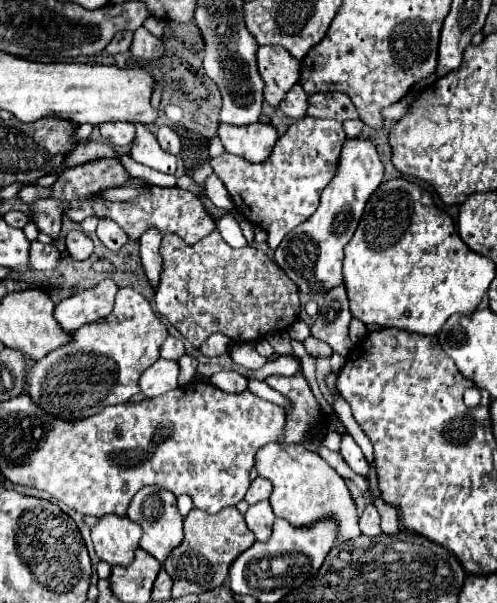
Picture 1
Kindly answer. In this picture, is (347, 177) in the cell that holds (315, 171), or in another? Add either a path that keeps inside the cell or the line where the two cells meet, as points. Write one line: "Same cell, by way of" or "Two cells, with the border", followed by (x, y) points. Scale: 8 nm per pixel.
Two cells, with the border (281, 243), (295, 227), (304, 223), (317, 210), (322, 192), (332, 181), (336, 172), (338, 172), (341, 151), (348, 138)

